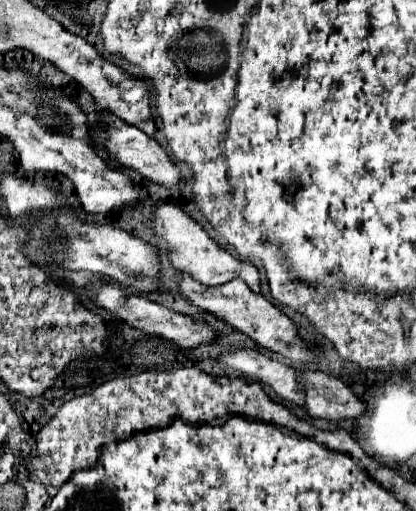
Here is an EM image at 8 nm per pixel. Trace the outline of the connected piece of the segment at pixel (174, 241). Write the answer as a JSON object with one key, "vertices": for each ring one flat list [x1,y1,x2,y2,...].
{"vertices":[[158,201,150,227,152,227,154,235,158,235,160,239,164,239,168,243,168,259,178,271,190,273,194,279,198,279,204,285,222,285,222,283,228,283,238,277,238,279,244,279,254,293,260,291,258,269,250,263,236,259,228,251,220,249,216,245,216,241,210,239,208,233,194,219,190,219,180,207,166,203,166,201]]}

